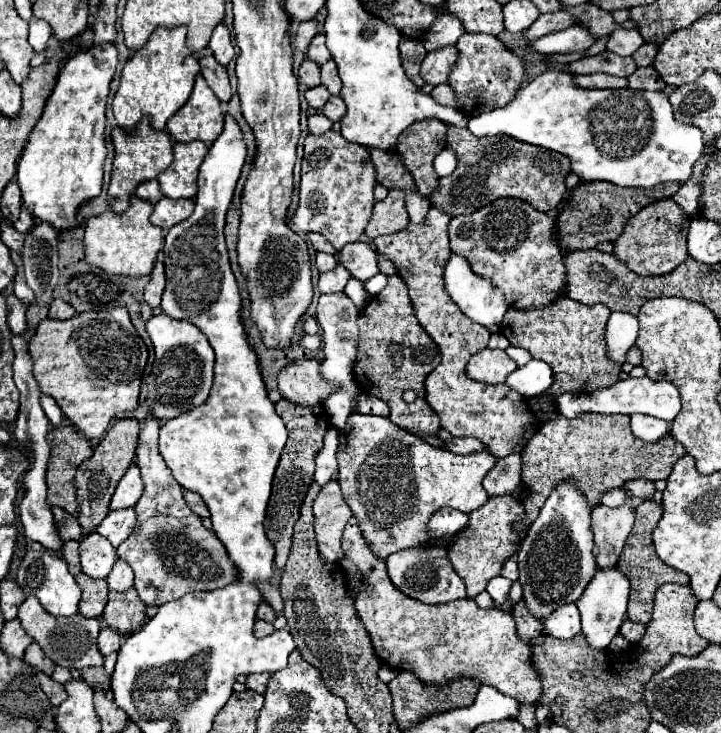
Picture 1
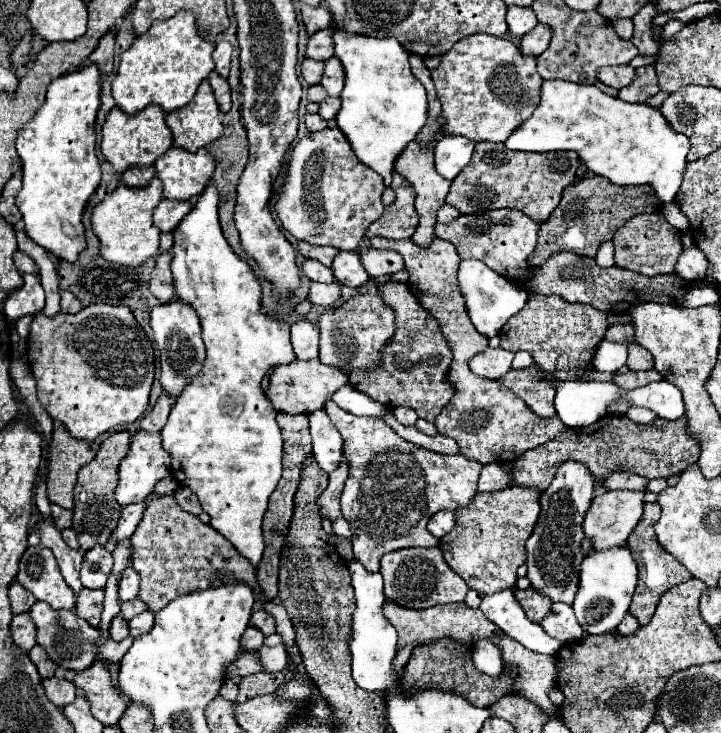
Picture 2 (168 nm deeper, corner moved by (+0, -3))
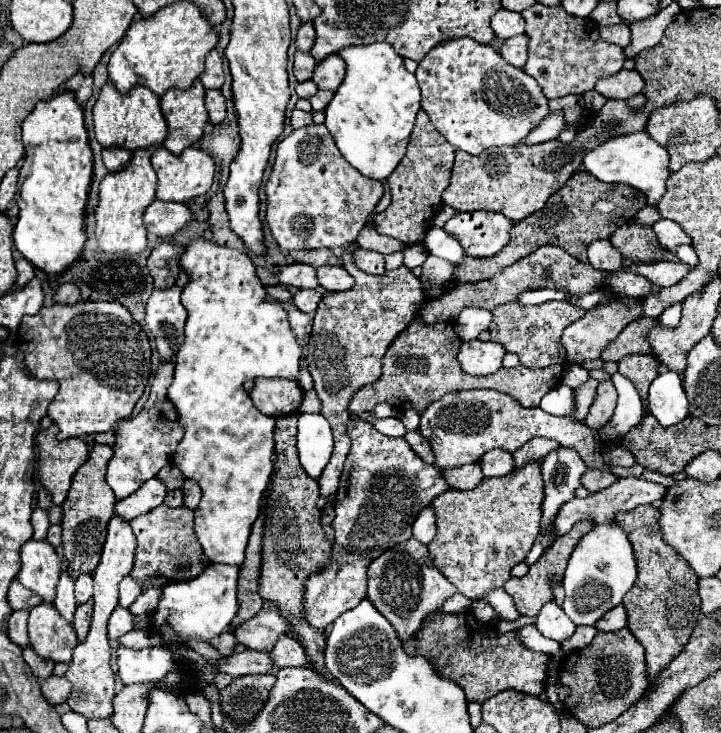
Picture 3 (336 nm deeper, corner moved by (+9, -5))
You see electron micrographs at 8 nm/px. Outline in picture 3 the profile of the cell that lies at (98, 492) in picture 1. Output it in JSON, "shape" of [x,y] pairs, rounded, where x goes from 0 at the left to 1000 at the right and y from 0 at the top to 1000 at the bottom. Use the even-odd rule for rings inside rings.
{"shape":[[[133,606],[125,614],[122,628],[103,647],[100,663],[97,663],[94,677],[86,688],[86,696],[89,696],[86,750],[89,750],[89,761],[94,767],[97,786],[103,786],[103,789],[114,780],[130,780],[130,775],[139,767],[141,742],[147,737],[147,718],[158,701],[158,688],[161,688],[158,671],[150,666],[150,660],[144,655],[147,652],[147,633],[153,625],[155,625],[155,608]]]}

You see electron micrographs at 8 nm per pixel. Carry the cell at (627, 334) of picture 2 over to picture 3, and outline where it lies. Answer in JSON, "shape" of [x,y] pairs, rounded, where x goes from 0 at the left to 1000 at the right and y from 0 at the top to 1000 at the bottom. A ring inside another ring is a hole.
{"shape":[[[885,434],[879,439],[874,439],[852,467],[846,467],[838,480],[835,480],[835,491],[852,491],[857,494],[860,488],[865,488],[868,483],[902,483],[902,472],[893,464],[896,450],[907,442],[904,434]]]}

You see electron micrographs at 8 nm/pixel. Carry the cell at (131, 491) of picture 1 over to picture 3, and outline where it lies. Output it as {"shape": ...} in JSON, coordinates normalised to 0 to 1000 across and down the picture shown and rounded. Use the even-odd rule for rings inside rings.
{"shape":[[[230,546],[208,559],[197,559],[191,568],[180,573],[169,573],[161,587],[161,606],[158,606],[158,622],[150,630],[147,658],[158,668],[161,682],[172,682],[180,674],[186,674],[202,655],[214,652],[222,638],[227,638],[239,619],[241,608],[252,600],[255,587],[244,576],[241,554]]]}

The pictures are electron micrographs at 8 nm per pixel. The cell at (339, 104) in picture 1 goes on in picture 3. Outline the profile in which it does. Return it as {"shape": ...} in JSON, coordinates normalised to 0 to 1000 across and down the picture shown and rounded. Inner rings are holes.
{"shape":[[[441,123],[441,126],[436,128],[436,134],[430,134],[430,139],[433,139],[433,150],[436,150],[436,153],[449,153],[452,145],[455,145],[455,139],[460,136],[460,131],[463,131],[463,126]]]}

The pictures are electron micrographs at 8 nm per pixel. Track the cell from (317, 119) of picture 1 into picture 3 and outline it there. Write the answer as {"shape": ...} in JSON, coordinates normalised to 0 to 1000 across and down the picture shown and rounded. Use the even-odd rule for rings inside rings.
{"shape":[[[405,150],[402,169],[405,169],[405,175],[422,175],[422,172],[430,172],[430,169],[436,169],[436,164],[433,164],[433,153]]]}

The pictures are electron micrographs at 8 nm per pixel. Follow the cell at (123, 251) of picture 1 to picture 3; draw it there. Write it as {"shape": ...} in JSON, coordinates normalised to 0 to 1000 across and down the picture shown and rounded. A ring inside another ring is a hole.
{"shape":[[[189,205],[178,226],[166,235],[150,237],[139,248],[139,276],[130,286],[133,327],[139,341],[158,347],[194,347],[202,338],[202,311],[197,303],[200,286],[216,270],[216,235],[208,224],[208,205]]]}

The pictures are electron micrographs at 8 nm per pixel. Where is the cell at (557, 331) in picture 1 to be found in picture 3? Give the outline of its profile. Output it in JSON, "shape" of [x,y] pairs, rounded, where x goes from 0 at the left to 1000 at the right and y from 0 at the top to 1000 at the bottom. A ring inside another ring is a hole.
{"shape":[[[766,409],[766,412],[746,415],[746,417],[718,417],[713,412],[705,412],[696,417],[688,417],[682,428],[685,428],[685,439],[680,442],[682,467],[696,469],[702,480],[718,483],[721,494],[732,502],[760,502],[766,497],[788,499],[785,477],[777,467],[777,458],[782,447],[799,439],[802,434],[807,434],[813,423],[793,417],[791,412],[782,412],[782,409],[777,412]]]}

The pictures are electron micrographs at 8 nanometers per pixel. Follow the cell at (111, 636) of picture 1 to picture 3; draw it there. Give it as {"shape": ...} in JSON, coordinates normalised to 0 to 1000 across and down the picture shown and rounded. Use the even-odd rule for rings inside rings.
{"shape":[[[164,827],[155,835],[153,849],[150,849],[150,870],[153,870],[153,876],[161,876],[169,865],[180,862],[183,859],[183,846],[186,846],[186,840],[175,829]]]}

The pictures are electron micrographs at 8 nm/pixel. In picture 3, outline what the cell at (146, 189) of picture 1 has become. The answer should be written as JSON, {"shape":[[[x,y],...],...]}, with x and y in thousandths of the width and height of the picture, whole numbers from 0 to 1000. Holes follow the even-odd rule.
{"shape":[[[150,202],[141,207],[141,213],[144,213],[144,226],[153,235],[166,235],[169,226],[175,226],[180,221],[183,207],[175,202]]]}

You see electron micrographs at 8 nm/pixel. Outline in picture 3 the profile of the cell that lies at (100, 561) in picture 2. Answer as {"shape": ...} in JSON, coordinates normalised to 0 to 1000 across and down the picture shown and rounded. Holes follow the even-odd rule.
{"shape":[[[111,783],[105,789],[105,821],[114,824],[128,816],[128,783]]]}

